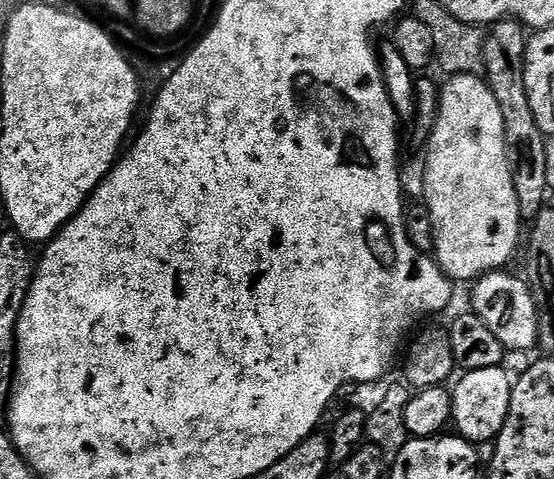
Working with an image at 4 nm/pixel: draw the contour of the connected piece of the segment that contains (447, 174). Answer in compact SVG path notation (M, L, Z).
M449 75L443 81L440 89L440 110L430 125L430 131L432 133L428 136L428 153L424 156L424 200L422 200L422 204L423 207L428 209L428 217L432 223L432 252L434 253L434 259L449 280L453 282L459 282L459 280L475 282L481 276L487 276L490 272L503 269L507 265L504 263L515 254L516 247L519 244L521 247L522 244L522 236L520 240L522 219L520 216L519 196L515 193L514 178L510 174L510 167L507 162L506 125L502 120L502 111L501 107L498 106L498 100L483 75Z

